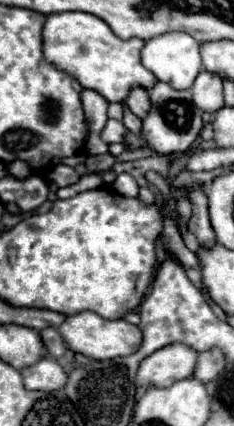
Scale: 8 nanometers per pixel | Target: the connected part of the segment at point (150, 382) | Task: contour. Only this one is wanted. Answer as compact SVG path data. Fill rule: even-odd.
M170 344L156 350L142 360L140 372L136 374L136 384L148 388L168 388L176 380L192 376L198 354L184 344Z

